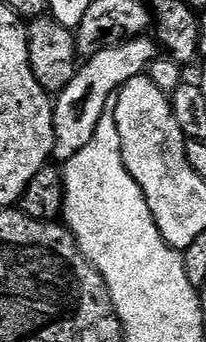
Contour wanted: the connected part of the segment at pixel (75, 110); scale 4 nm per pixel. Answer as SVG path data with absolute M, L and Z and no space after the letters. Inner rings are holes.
M131 37L122 42L102 48L89 56L90 59L75 70L72 81L53 100L54 105L54 149L53 158L65 165L84 145L94 139L99 130L102 114L107 114L112 96L128 80L143 74L155 59L159 58L160 47L153 38ZM107 102L107 103L106 103ZM98 127L98 128L97 128Z

